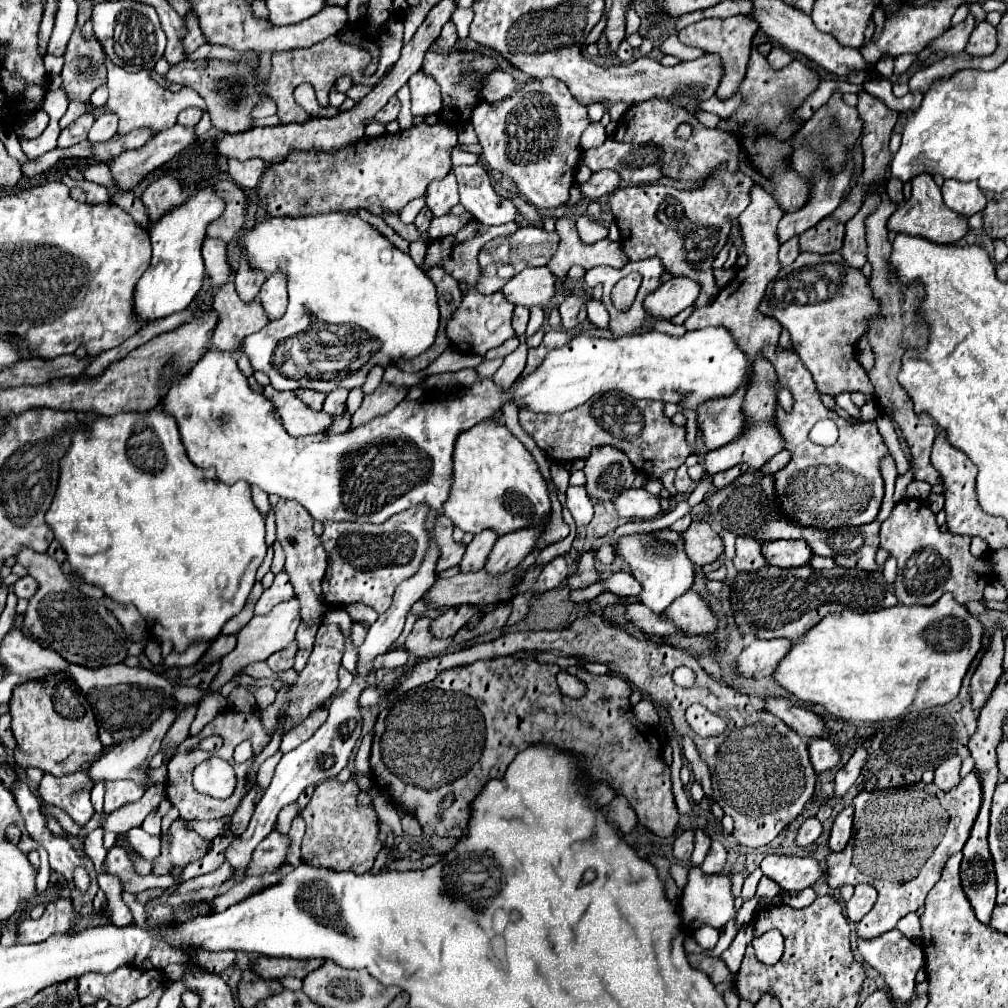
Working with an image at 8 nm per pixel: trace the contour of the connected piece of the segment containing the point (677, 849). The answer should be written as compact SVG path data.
M687 829L687 831L683 831L675 839L675 843L673 843L673 855L681 863L687 863L689 857L691 857L691 853L693 853L693 829Z

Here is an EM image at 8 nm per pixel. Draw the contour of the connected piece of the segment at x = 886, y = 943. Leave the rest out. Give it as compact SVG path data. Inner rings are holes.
M897 929L883 933L881 937L863 941L859 939L859 953L863 957L863 961L867 965L871 965L873 969L879 971L879 975L885 979L887 985L887 993L897 1001L897 1003L909 1003L909 999L915 993L915 973L925 965L925 957L923 957L923 949L913 943L911 939L907 939L905 935L901 935Z

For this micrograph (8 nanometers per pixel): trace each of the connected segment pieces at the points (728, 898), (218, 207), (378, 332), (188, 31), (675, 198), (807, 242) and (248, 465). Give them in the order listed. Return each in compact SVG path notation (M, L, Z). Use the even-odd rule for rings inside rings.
M691 867L689 881L683 887L681 895L681 919L687 933L693 933L701 925L711 925L715 929L723 929L735 917L735 899L731 893L731 879L727 875L705 875L699 867Z
M197 187L195 193L177 209L171 209L161 217L161 221L149 221L147 233L151 237L153 257L149 269L137 283L135 289L135 313L145 321L167 317L175 311L183 311L191 305L193 297L203 285L205 269L201 257L201 245L207 235L207 225L215 221L225 211L225 201L217 191L207 187Z
M335 211L335 213L325 213L325 215L309 215L309 217L297 217L297 219L291 219L291 217L269 217L265 219L263 223L247 229L241 237L239 237L239 247L241 251L247 253L249 257L249 263L255 267L255 269L261 269L265 271L267 275L271 275L273 271L283 271L287 273L289 277L289 305L287 305L287 313L279 319L279 321L271 321L267 323L261 331L257 333L251 333L249 337L245 337L245 341L241 341L241 349L237 349L237 353L245 353L249 357L249 363L255 371L263 371L269 379L271 379L271 385L277 389L277 391L295 391L299 387L293 387L293 381L299 381L299 385L303 389L315 389L315 391L321 391L321 393L331 393L335 389L355 389L355 387L361 387L365 383L365 377L367 373L375 367L375 365L381 365L383 369L391 367L391 365L397 365L397 361L405 359L405 361L411 361L415 359L417 355L425 353L433 341L435 341L435 335L437 335L437 329L439 329L439 299L437 299L437 289L433 285L433 281L429 281L427 273L423 269L419 269L415 265L415 261L399 251L385 235L381 235L377 229L373 229L367 221L359 219L359 215L353 215L353 213L343 213L343 211ZM317 335L325 335L325 343L319 341ZM305 349L315 349L319 351L319 357L325 357L325 353L329 357L335 357L335 363L329 363L327 359L327 365L323 365L323 361L309 361L307 359L307 353Z
M191 11L189 15L183 17L185 19L185 37L181 39L183 43L183 51L185 53L193 53L197 47L205 45L205 37L201 33L201 27L199 27L199 21L197 21L197 13Z
M719 165L701 187L689 191L659 183L617 189L617 193L609 195L609 203L623 237L625 255L629 261L643 261L653 255L661 257L669 273L693 277L701 283L701 295L695 307L709 305L719 293L711 265L729 237L731 221L749 205L751 185L753 181L747 175L739 171L731 173L727 165Z
M825 217L813 229L807 229L805 233L801 233L799 245L801 245L801 251L833 253L841 249L843 235L845 235L845 225L831 217Z
M211 347L209 353L205 353L205 357L201 357L193 369L189 369L189 373L181 375L177 369L173 369L173 365L165 365L161 379L165 379L169 385L167 393L161 397L161 411L175 417L181 443L185 445L187 457L193 461L193 465L199 469L213 467L217 471L217 479L227 485L243 479L249 485L259 485L265 493L295 499L311 513L313 519L319 521L383 523L391 515L419 503L427 503L433 515L441 513L441 505L445 503L451 487L451 457L457 435L479 421L495 417L495 411L501 409L503 401L503 395L493 379L483 379L481 383L465 389L441 391L439 397L437 393L427 393L423 395L423 401L401 401L387 415L347 433L291 437L283 429L271 401L267 401L261 393L251 391L247 377L239 371L231 353L221 353L219 349Z

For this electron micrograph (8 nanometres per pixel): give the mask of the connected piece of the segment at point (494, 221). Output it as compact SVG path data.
M453 167L453 171L455 171L457 181L459 181L461 205L463 205L471 215L475 215L481 223L485 223L485 225L503 225L503 223L509 223L509 221L515 221L515 219L517 219L517 207L513 205L511 199L501 197L501 195L493 189L491 179L489 179L485 167Z

